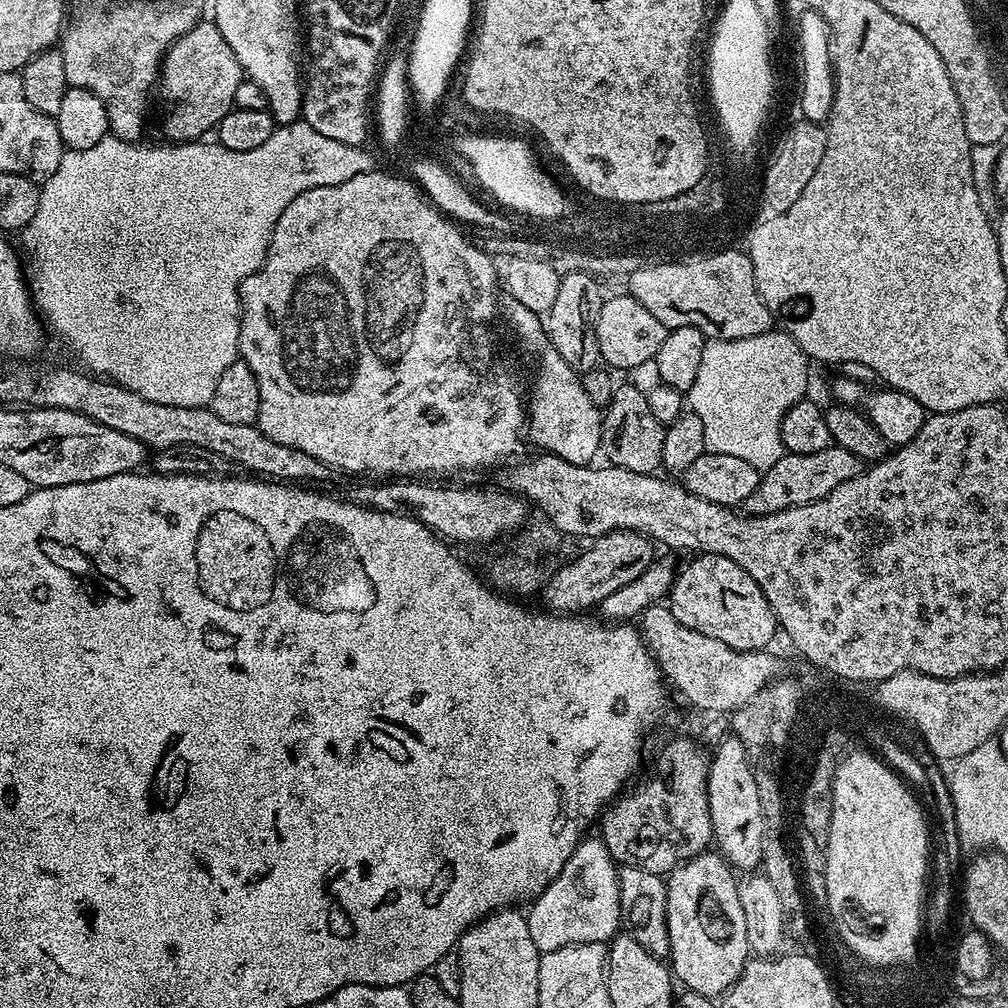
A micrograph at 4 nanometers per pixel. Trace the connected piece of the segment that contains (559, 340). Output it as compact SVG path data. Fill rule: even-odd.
M583 270L565 271L560 277L554 306L550 306L546 313L546 331L550 347L560 354L577 374L589 372L591 368L597 367L600 360L596 323L601 303L596 296L596 285L592 285L591 276Z

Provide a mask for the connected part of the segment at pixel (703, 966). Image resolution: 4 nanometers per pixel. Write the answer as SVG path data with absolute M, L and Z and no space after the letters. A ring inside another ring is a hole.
M705 850L699 856L695 856L693 860L688 860L680 867L673 870L667 877L666 883L668 885L668 897L666 898L666 922L670 930L670 950L668 956L670 957L670 971L677 981L684 983L685 989L697 992L709 998L719 997L721 994L728 991L729 986L738 979L742 974L745 964L750 959L750 951L746 938L746 925L743 917L742 905L739 901L737 881L732 880L734 875L733 869L729 867L723 856L717 854L712 850Z

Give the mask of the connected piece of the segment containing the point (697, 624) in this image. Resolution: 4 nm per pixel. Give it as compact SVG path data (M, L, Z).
M700 554L692 558L685 568L681 567L677 571L666 603L671 608L674 618L682 622L682 626L696 630L698 634L706 634L736 652L759 652L767 649L768 643L778 636L776 615L770 602L766 602L762 590L752 582L750 574L746 574L746 570L742 570L742 566L738 566L738 562L734 562L728 556Z

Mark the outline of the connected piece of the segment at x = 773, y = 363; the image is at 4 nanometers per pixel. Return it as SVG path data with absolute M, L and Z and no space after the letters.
M769 330L754 338L708 340L698 378L686 394L687 407L702 420L707 451L742 458L761 470L774 466L786 454L780 433L782 418L790 406L805 399L808 364L809 356L783 330Z

